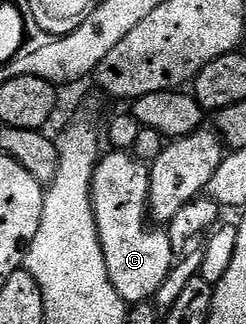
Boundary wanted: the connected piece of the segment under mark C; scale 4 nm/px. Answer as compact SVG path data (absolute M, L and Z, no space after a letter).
M105 152L96 164L92 180L92 206L110 283L114 283L114 291L118 291L124 304L131 307L151 302L155 298L162 283L166 283L166 275L170 275L174 254L172 240L168 238L167 232L150 223L149 166L131 152L109 152Z

